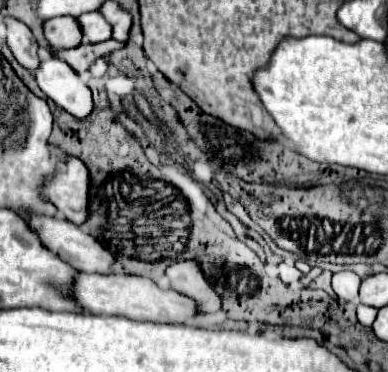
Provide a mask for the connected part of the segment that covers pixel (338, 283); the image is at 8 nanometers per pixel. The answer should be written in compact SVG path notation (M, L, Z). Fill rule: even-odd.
M344 270L332 276L332 288L340 300L352 300L358 294L358 286L360 286L360 278L354 272Z

